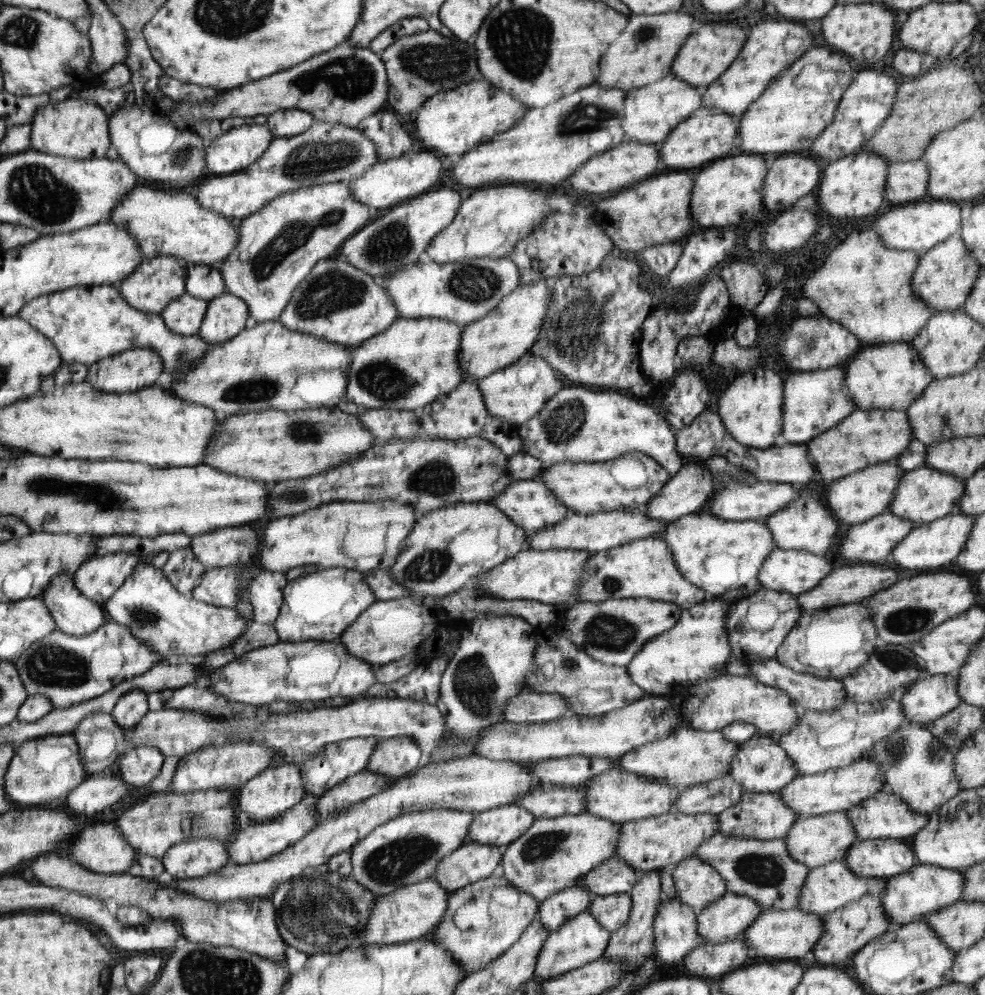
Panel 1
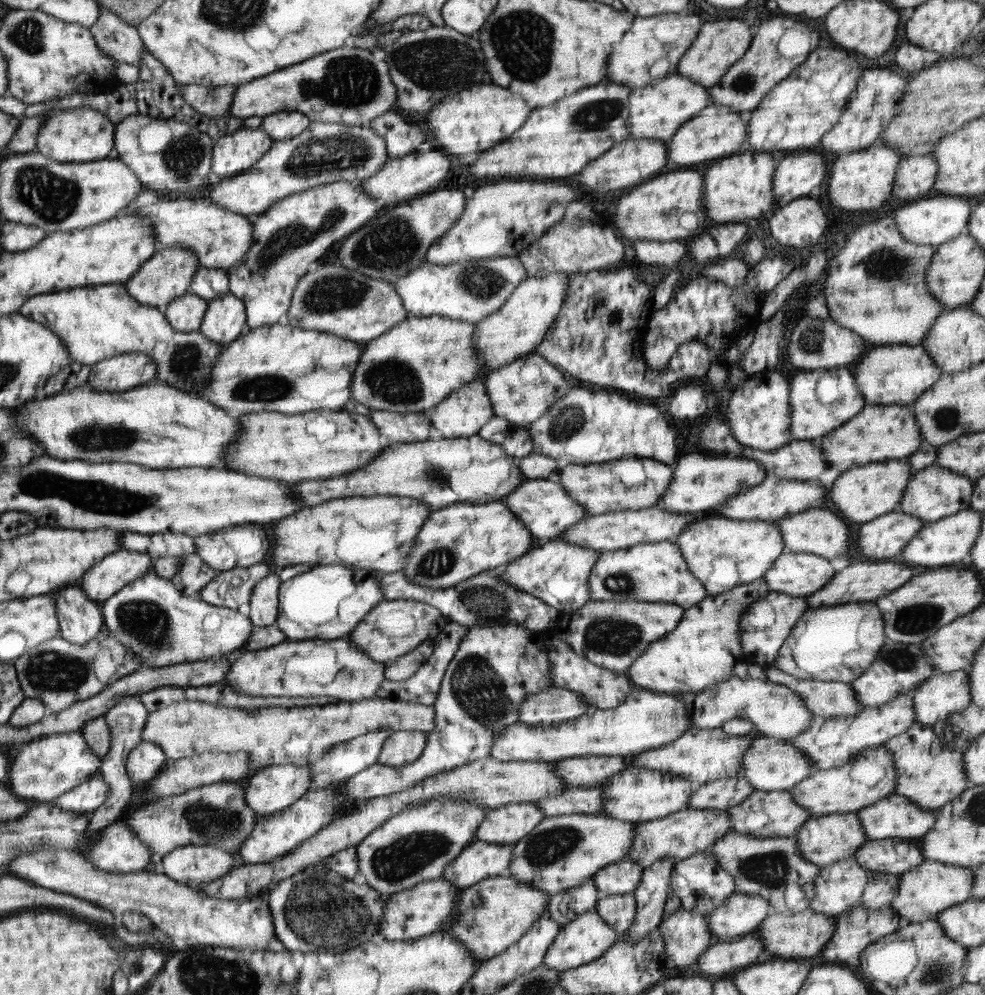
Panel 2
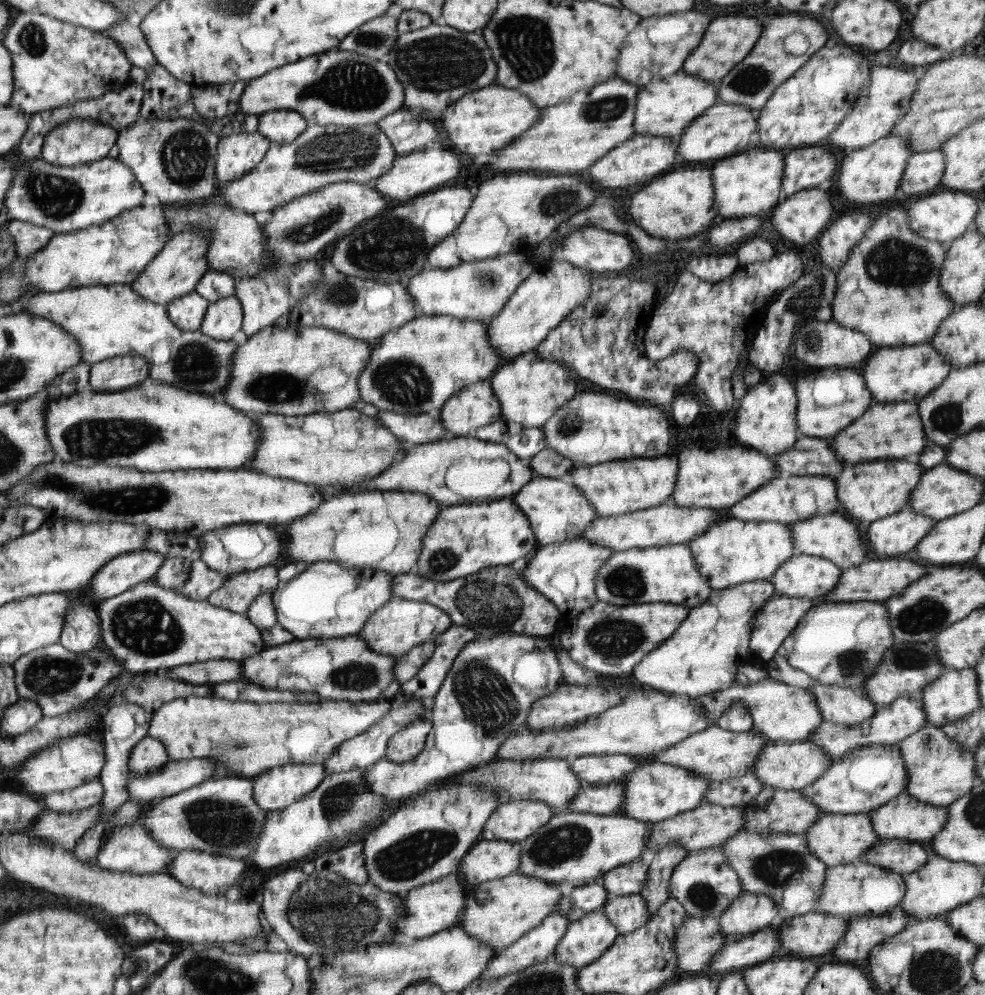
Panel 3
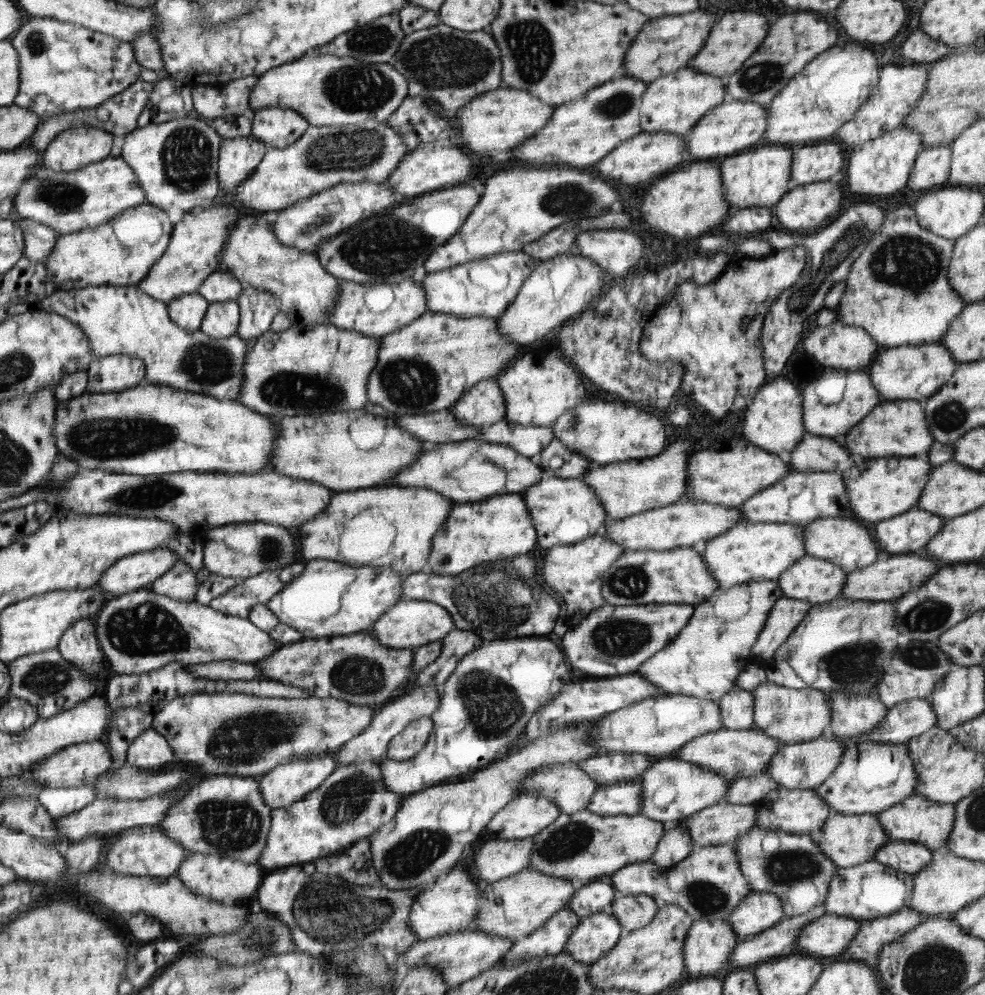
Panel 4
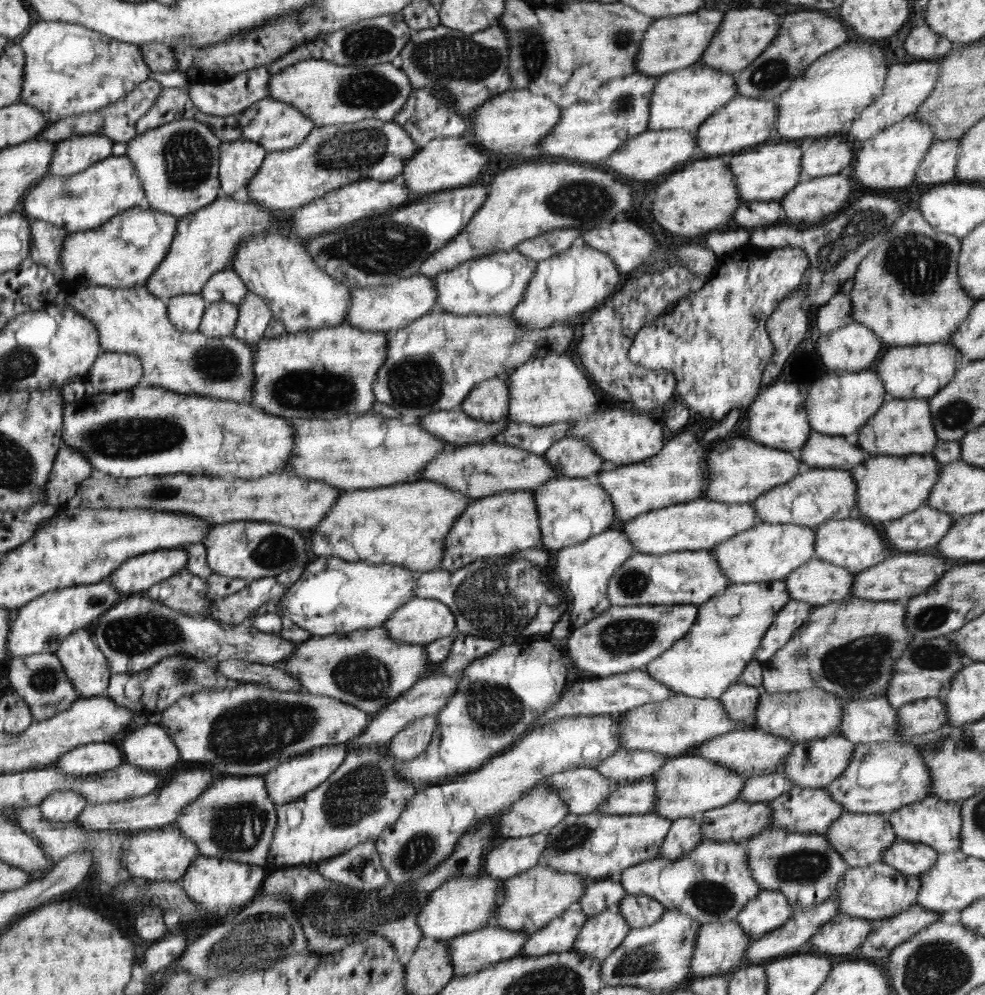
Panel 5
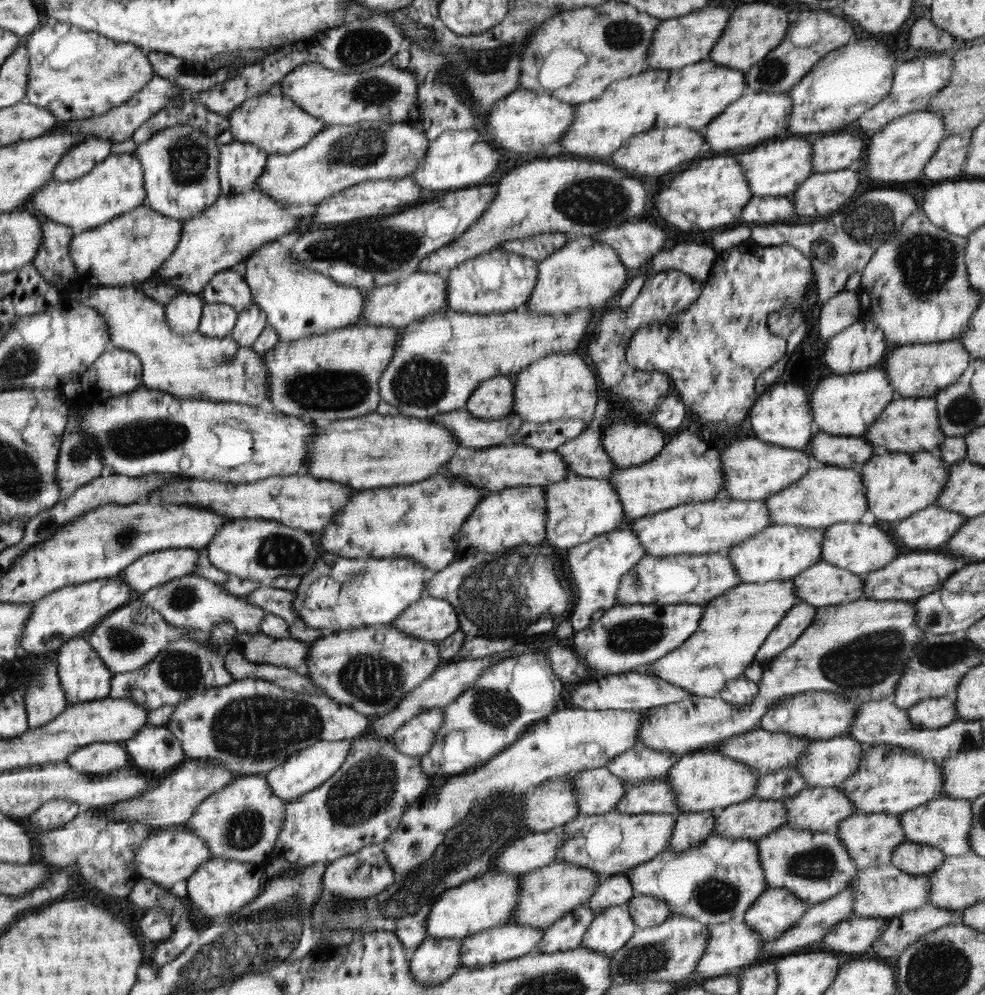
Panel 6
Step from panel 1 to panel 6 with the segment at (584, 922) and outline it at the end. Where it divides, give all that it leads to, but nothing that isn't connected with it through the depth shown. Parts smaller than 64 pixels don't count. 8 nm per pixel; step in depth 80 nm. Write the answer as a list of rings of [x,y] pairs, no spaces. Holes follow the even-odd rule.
[[[626,903],[612,906],[595,915],[585,932],[581,946],[611,957],[632,938],[636,929]]]

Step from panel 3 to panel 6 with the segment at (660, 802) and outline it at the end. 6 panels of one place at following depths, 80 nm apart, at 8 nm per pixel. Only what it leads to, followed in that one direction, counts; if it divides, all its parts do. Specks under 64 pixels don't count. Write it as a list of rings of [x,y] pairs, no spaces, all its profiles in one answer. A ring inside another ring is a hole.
[[[709,749],[681,755],[664,780],[670,783],[672,792],[676,794],[676,808],[681,810],[681,814],[688,814],[718,812],[752,799],[759,778],[748,766]]]

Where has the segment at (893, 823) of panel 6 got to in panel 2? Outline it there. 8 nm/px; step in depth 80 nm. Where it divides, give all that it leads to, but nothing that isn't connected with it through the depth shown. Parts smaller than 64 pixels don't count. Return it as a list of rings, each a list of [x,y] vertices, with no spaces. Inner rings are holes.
[[[836,813],[832,815],[811,816],[796,833],[799,851],[806,860],[824,867],[839,860],[855,856],[856,851],[868,840],[860,817],[856,813]]]

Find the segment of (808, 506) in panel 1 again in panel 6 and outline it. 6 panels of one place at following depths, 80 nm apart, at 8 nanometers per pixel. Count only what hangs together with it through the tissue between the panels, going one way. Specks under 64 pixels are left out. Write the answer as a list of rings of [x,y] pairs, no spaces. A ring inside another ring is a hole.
[[[836,523],[823,530],[824,538],[820,559],[851,573],[864,576],[869,572],[878,571],[892,563],[892,560],[898,556],[898,545],[876,524]]]

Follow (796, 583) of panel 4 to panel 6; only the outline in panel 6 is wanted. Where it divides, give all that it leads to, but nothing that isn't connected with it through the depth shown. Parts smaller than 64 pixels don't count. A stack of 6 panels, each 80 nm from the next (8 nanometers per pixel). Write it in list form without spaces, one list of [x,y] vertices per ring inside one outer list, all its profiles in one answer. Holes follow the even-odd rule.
[[[820,560],[794,578],[795,593],[800,602],[817,609],[854,602],[863,598],[863,576],[837,568]]]

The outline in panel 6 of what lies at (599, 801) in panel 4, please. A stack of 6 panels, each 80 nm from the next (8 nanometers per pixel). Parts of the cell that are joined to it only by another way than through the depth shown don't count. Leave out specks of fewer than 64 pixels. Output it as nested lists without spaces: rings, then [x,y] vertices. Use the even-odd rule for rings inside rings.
[[[652,780],[638,785],[630,785],[626,795],[618,803],[614,811],[627,815],[671,814],[677,816],[681,810],[676,808],[676,794],[672,792],[670,783],[663,780]]]

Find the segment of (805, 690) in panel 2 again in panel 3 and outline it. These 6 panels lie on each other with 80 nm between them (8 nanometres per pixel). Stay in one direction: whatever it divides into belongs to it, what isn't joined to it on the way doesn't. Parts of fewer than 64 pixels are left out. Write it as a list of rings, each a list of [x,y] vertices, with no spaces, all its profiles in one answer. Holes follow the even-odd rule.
[[[814,684],[808,690],[815,696],[823,720],[834,724],[862,724],[870,720],[879,708],[866,694],[852,687]]]

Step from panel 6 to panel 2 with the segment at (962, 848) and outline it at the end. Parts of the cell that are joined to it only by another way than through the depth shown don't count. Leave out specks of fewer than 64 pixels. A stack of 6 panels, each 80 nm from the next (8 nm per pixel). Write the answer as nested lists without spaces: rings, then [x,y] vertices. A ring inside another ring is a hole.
[[[895,793],[870,805],[870,807],[862,808],[862,811],[858,811],[857,815],[860,817],[860,824],[862,824],[862,830],[864,830],[868,841],[922,839],[924,835],[934,829],[937,819],[936,811],[922,810],[916,804],[912,804],[908,798]]]

